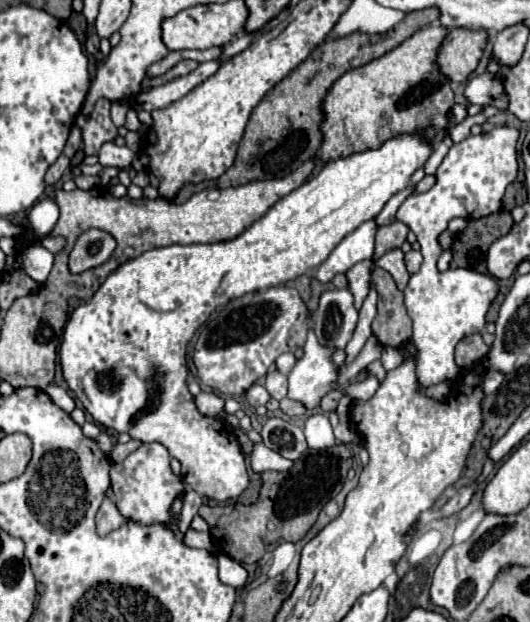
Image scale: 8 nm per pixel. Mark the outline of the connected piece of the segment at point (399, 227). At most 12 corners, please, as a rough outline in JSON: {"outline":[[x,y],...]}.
{"outline":[[393,221],[377,229],[375,255],[401,247],[409,227]]}

